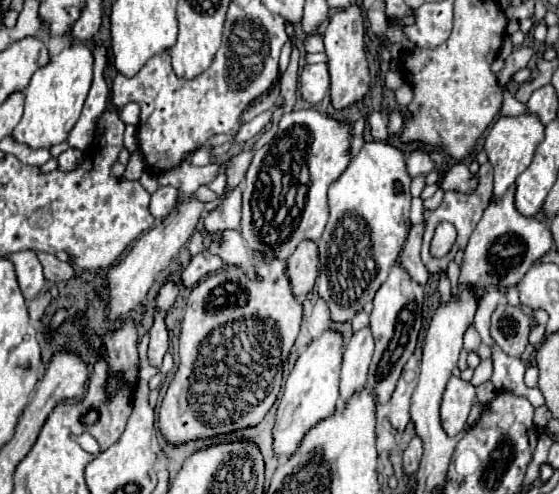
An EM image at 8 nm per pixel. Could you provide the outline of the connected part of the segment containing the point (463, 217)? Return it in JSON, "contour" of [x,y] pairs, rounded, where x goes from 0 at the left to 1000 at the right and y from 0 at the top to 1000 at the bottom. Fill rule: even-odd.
{"contour":[[[868,330],[868,334],[860,334],[860,342],[857,342],[857,374],[853,374],[853,383],[850,383],[846,391],[832,395],[832,391],[796,387],[796,399],[792,399],[792,411],[785,415],[785,423],[778,423],[778,427],[760,427],[760,455],[764,455],[764,460],[760,460],[760,476],[757,476],[757,508],[753,508],[753,520],[757,520],[760,540],[764,540],[771,553],[789,553],[789,549],[796,549],[796,545],[800,545],[800,532],[814,520],[814,512],[835,496],[835,488],[839,488],[839,480],[843,480],[853,447],[860,443],[860,431],[864,431],[868,419],[878,411],[878,387],[882,387],[882,338],[878,338],[878,330]],[[789,447],[803,447],[803,451],[814,455],[814,464],[818,464],[818,488],[814,488],[810,504],[807,504],[796,520],[782,524],[782,520],[775,520],[775,516],[767,512],[767,492],[771,492],[771,480],[775,480],[775,472],[778,472],[778,460],[782,460]]]}

